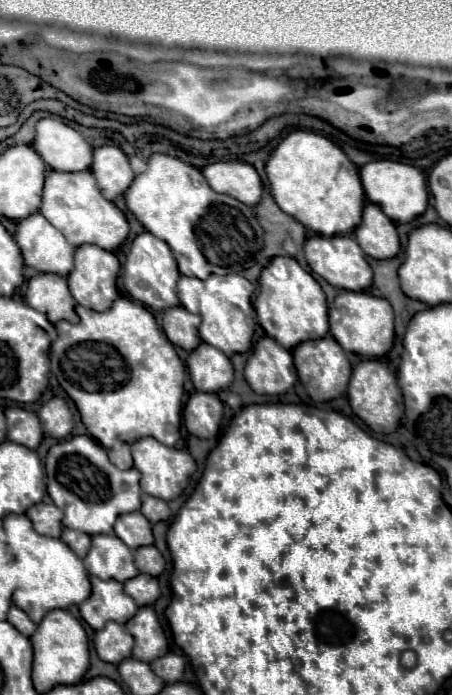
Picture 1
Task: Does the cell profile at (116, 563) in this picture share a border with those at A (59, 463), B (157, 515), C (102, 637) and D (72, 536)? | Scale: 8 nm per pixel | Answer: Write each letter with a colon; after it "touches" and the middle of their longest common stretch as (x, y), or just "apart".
A: touches (101, 533)
B: apart
C: apart
D: touches (89, 547)

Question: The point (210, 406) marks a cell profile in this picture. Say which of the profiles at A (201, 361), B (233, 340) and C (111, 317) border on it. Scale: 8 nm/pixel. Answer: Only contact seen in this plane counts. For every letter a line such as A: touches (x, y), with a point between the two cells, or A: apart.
A: touches (207, 392)
B: apart
C: touches (182, 411)

